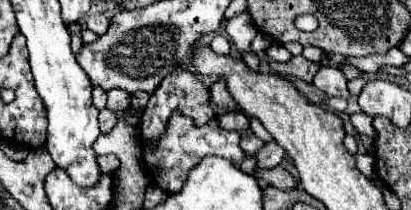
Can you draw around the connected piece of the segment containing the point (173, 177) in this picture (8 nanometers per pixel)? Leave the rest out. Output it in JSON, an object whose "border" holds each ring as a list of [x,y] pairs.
{"border":[[[171,115],[165,133],[157,139],[157,143],[149,143],[145,141],[143,145],[143,159],[147,169],[153,173],[155,183],[165,191],[165,193],[177,193],[181,189],[181,185],[187,179],[187,173],[193,165],[199,163],[199,159],[203,159],[205,155],[219,155],[225,157],[229,161],[233,161],[237,167],[247,159],[243,155],[243,149],[239,147],[239,133],[237,131],[227,131],[219,125],[217,117],[209,119],[209,123],[205,125],[195,125],[195,121],[191,117],[185,115]]]}

